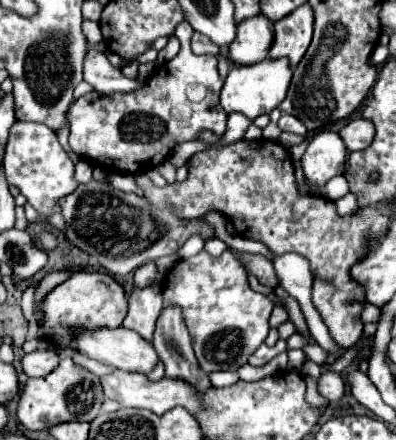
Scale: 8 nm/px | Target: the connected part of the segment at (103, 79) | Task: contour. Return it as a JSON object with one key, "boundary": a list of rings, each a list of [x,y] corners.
{"boundary":[[[88,48],[86,56],[84,56],[84,68],[82,68],[84,80],[98,92],[102,94],[110,94],[110,92],[130,92],[136,90],[138,84],[136,80],[128,80],[126,76],[122,76],[120,70],[116,70],[106,54]]]}

